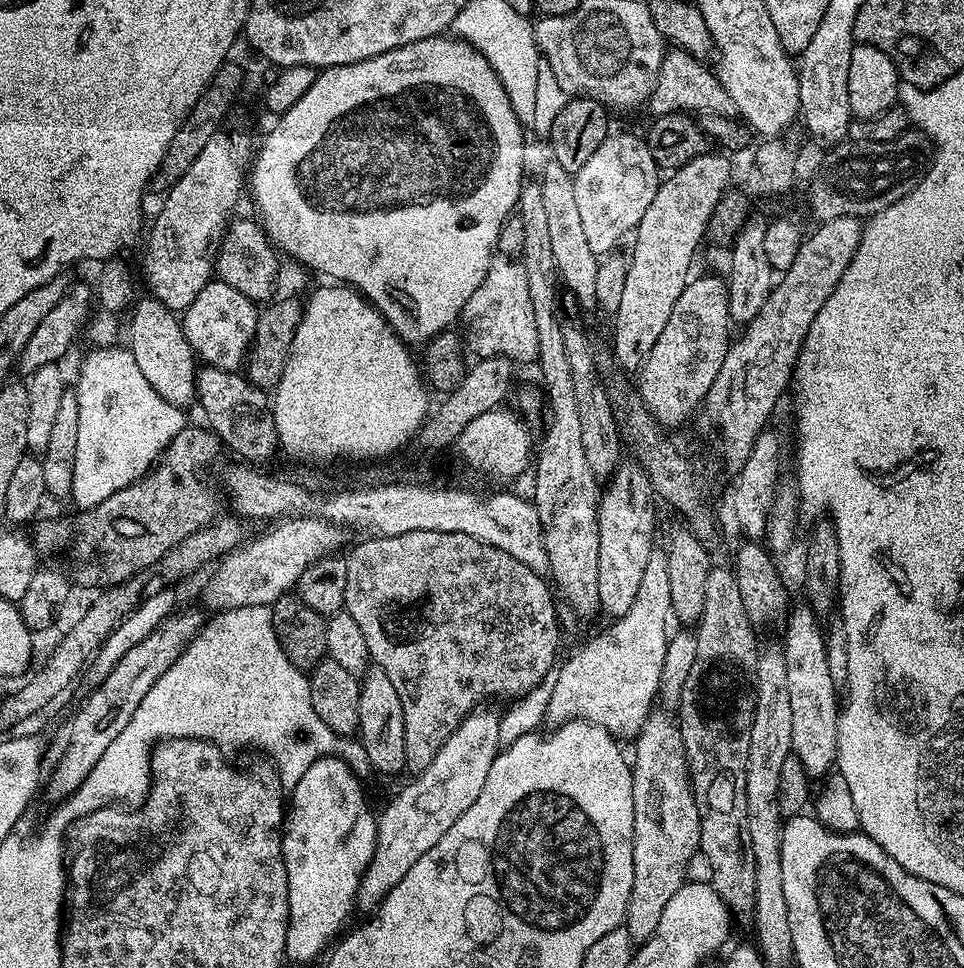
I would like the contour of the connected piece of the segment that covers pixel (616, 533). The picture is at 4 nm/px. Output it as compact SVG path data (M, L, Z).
M624 462L617 467L616 471L610 477L612 488L605 487L600 494L600 509L598 510L598 598L600 599L598 608L602 613L612 616L608 618L619 618L626 614L626 610L630 610L631 604L634 602L635 596L638 594L638 586L642 586L642 574L646 571L646 562L650 562L654 545L652 545L652 535L656 532L656 505L657 501L651 488L651 483L647 478L647 474L640 468L639 464L635 462Z

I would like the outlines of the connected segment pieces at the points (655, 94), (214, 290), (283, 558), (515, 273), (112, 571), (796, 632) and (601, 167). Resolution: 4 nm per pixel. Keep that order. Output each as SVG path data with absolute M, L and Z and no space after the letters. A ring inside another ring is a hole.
M675 46L669 47L664 54L660 67L660 76L652 87L652 94L646 101L646 108L652 111L653 117L665 116L671 112L689 114L722 115L735 117L737 110L734 102L723 89L722 82L711 67L702 60L696 60L688 52Z
M216 278L204 287L202 294L198 294L188 308L183 309L184 336L205 365L234 372L245 363L255 338L257 315L258 308L253 301L234 290L234 286Z
M312 514L284 518L271 527L269 532L256 538L254 536L235 548L211 569L212 577L204 584L205 609L269 607L278 598L289 595L295 589L306 566L318 562L324 556L339 553L345 532L341 525L330 524Z
M493 259L486 278L482 278L482 286L470 294L470 302L460 311L460 320L464 324L462 339L473 357L506 356L513 362L537 359L538 334L529 283L522 264L515 259Z
M185 426L165 446L160 459L140 479L110 494L110 498L98 502L94 507L77 511L75 513L77 516L73 520L37 519L34 524L36 529L30 532L31 542L40 554L64 552L68 548L69 569L67 568L67 571L71 579L75 583L77 580L84 588L107 590L115 588L118 584L127 583L151 564L152 567L157 565L171 548L178 546L178 542L182 542L182 538L190 538L190 534L202 530L221 515L220 500L216 497L215 490L208 485L207 478L204 477L208 464L215 462L219 452L222 452L222 445L215 432L204 426L201 428Z
M800 602L796 609L793 607L787 613L787 618L788 629L784 632L785 646L782 651L786 662L786 678L790 682L792 755L798 758L798 762L802 762L802 766L806 766L809 777L824 778L833 771L836 763L838 722L842 707L834 678L830 678L826 634L821 621L807 603Z
M613 131L594 150L594 155L586 161L586 166L572 177L574 199L578 205L582 230L586 233L586 243L594 250L597 258L603 258L609 252L617 251L620 239L624 235L635 233L638 222L650 202L662 179L661 169L650 154L647 143L628 132Z

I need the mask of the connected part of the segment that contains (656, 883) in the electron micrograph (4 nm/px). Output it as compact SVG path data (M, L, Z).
M664 712L648 713L639 736L635 737L636 761L630 764L632 797L634 798L634 826L632 827L632 857L634 858L634 886L624 910L623 927L634 942L643 942L654 934L663 907L686 883L688 863L700 851L700 815L688 779L688 755L684 753L684 739L679 723Z

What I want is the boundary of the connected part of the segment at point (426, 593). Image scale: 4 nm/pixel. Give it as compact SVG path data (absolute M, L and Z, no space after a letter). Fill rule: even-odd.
M407 532L397 536L372 536L367 539L346 552L346 598L343 611L348 612L362 629L371 663L377 668L386 670L390 682L394 682L394 690L398 690L398 698L402 702L402 722L406 726L404 763L409 773L412 771L412 774L418 774L426 770L430 762L434 762L434 754L438 754L446 738L454 734L457 726L471 712L477 711L483 705L480 704L483 700L490 699L492 695L522 697L528 691L534 690L557 667L556 651L560 648L560 620L556 617L557 601L554 599L549 581L541 573L530 570L530 566L518 562L518 558L510 558L506 550L498 550L486 542L480 542L478 538L470 538L470 534Z

